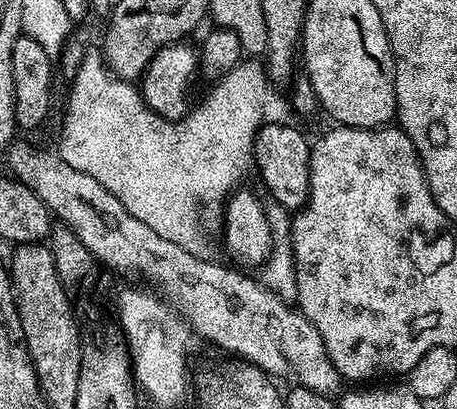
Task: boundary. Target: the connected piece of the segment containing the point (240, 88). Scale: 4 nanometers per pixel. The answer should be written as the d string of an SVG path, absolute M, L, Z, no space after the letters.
M88 57L80 69L73 72L71 79L74 80L66 99L66 120L62 123L62 144L56 147L57 154L68 161L72 169L96 177L96 181L100 181L112 197L118 198L132 217L144 221L144 225L160 233L160 237L176 241L181 247L197 248L202 239L202 227L198 224L202 206L225 204L241 184L238 182L249 171L251 174L254 135L267 118L263 60L244 57L211 86L214 88L198 108L195 106L186 118L177 121L155 113L142 99L141 90L133 82L119 79L102 57Z

